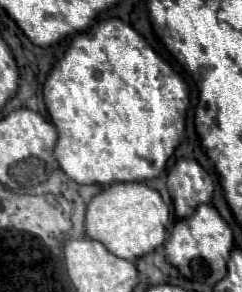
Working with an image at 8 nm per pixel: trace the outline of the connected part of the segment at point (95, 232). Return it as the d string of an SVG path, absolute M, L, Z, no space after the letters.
M114 182L104 186L86 208L86 236L100 240L112 254L136 260L156 246L160 246L166 238L166 224L170 220L170 210L164 204L158 190L150 188L144 182Z

